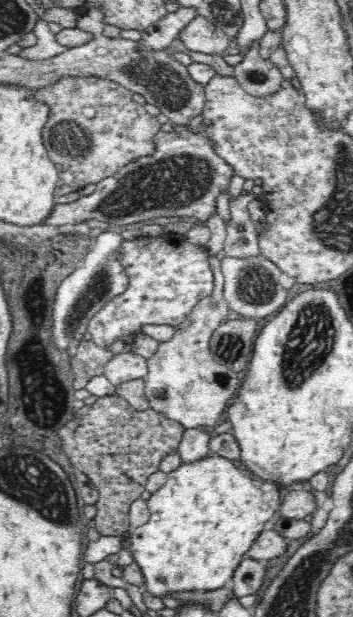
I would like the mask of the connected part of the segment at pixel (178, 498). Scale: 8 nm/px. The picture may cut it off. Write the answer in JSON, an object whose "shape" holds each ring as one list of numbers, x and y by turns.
{"shape":[[213,452,208,454,206,458,200,458,200,460,194,460,194,462,182,462,176,470,170,470,170,472,166,473,165,484,147,499,151,513,150,520,146,524,131,530,131,555,144,573,145,585,143,591,147,590,152,596,162,598,162,596,166,596,170,592,178,592,178,590,191,593,197,590,216,590,216,588,222,588,224,585,229,584,230,578,232,578,232,572,234,572,234,568,238,566,238,563,244,559,246,550,254,544,258,535,264,531,264,524,279,511,279,507,281,506,279,489,279,484,271,480,262,480,261,478,254,477,244,468,240,467,240,464,237,462,226,459]]}

